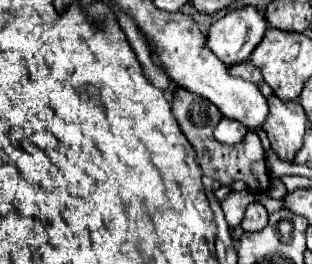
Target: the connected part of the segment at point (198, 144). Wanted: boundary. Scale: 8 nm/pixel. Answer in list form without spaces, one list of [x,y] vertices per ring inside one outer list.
[[[185,88],[175,90],[171,110],[173,110],[175,120],[181,126],[181,132],[193,144],[193,148],[197,152],[197,162],[199,162],[205,178],[215,180],[221,186],[231,186],[233,182],[243,180],[247,184],[247,188],[253,192],[269,188],[271,176],[265,166],[265,152],[261,148],[261,140],[259,140],[257,132],[249,132],[239,144],[233,144],[233,146],[219,144],[219,140],[215,140],[215,136],[213,136],[213,130],[215,130],[217,122],[221,120],[219,108],[215,104],[207,102],[207,98],[195,96],[193,92],[187,92]]]

